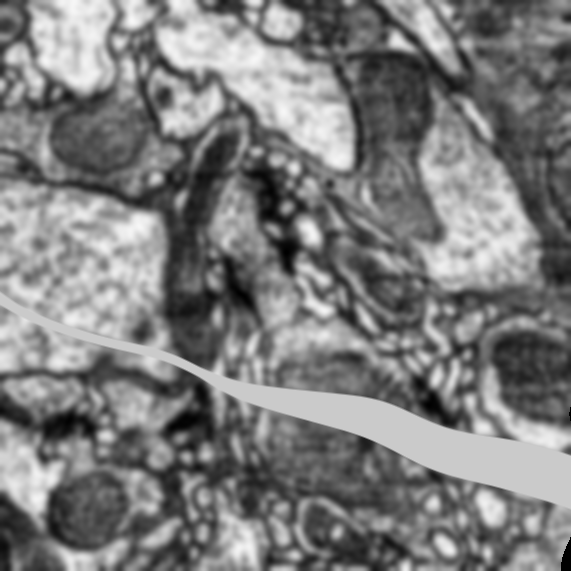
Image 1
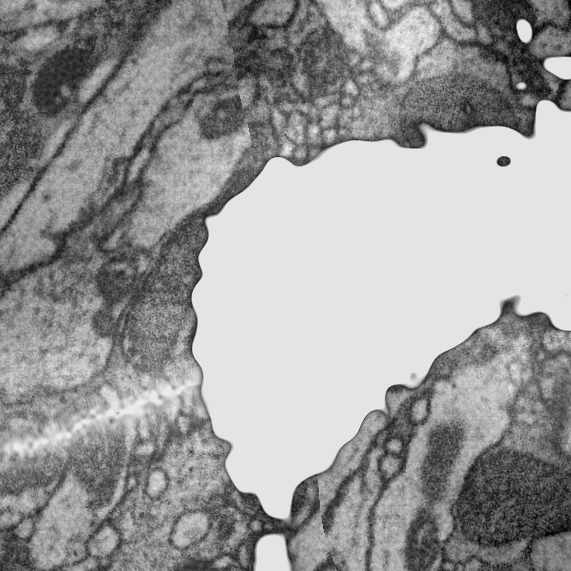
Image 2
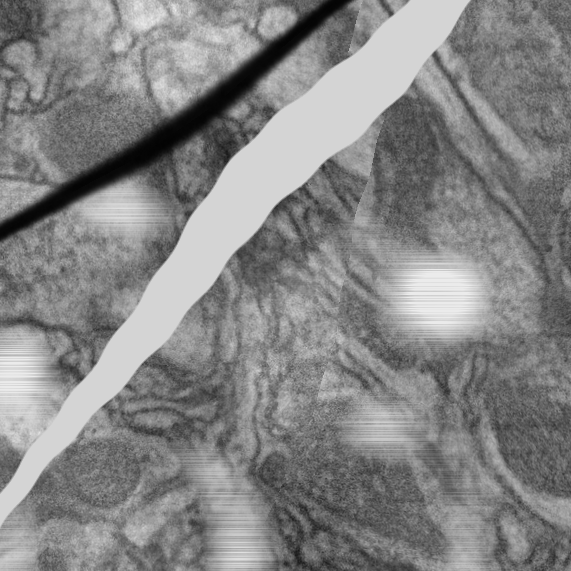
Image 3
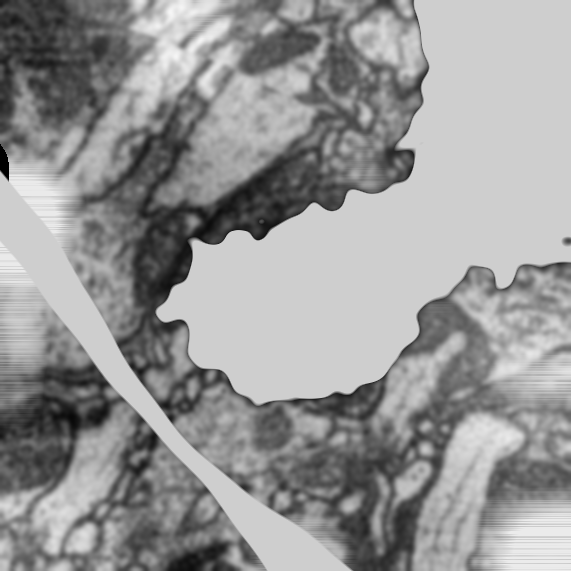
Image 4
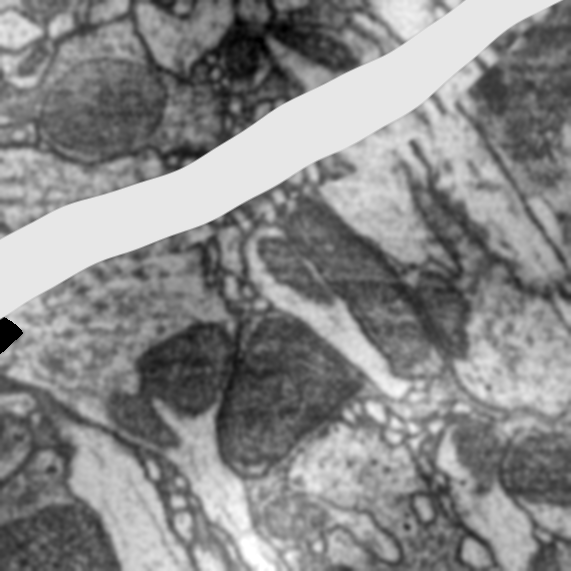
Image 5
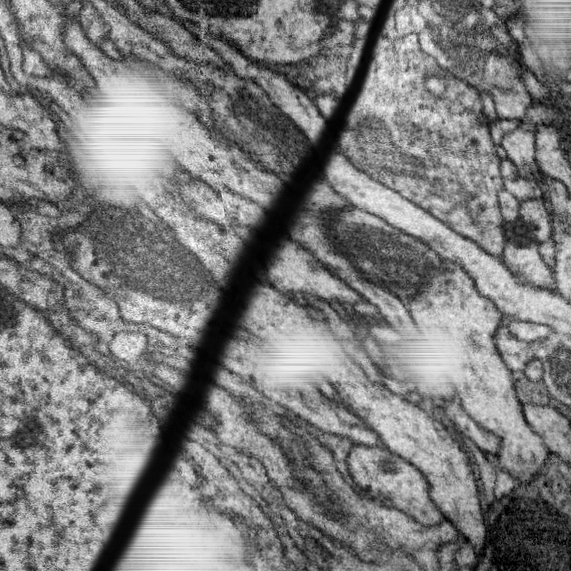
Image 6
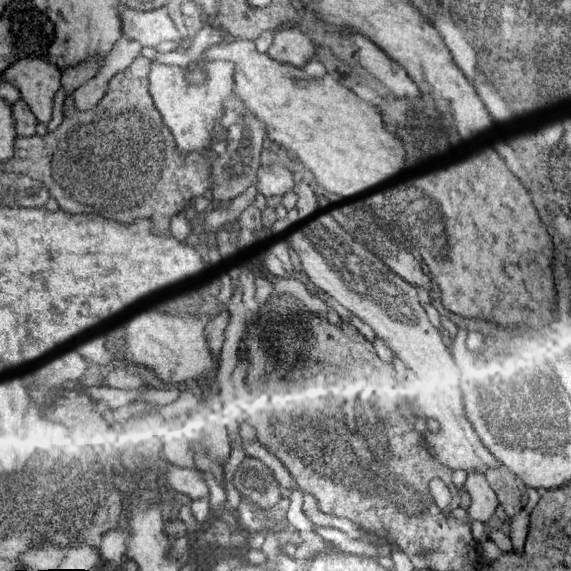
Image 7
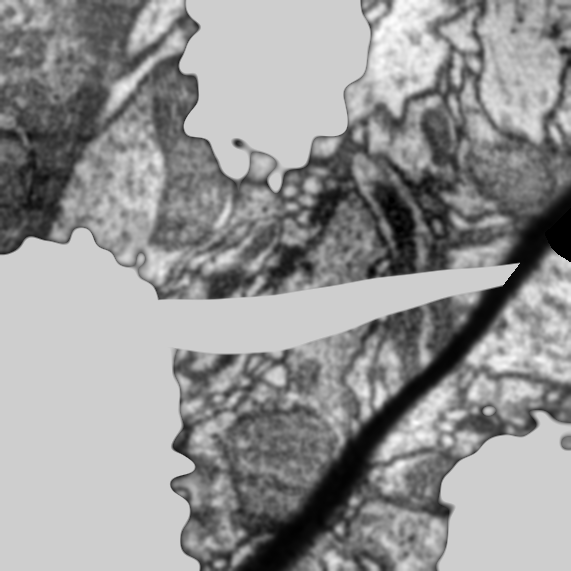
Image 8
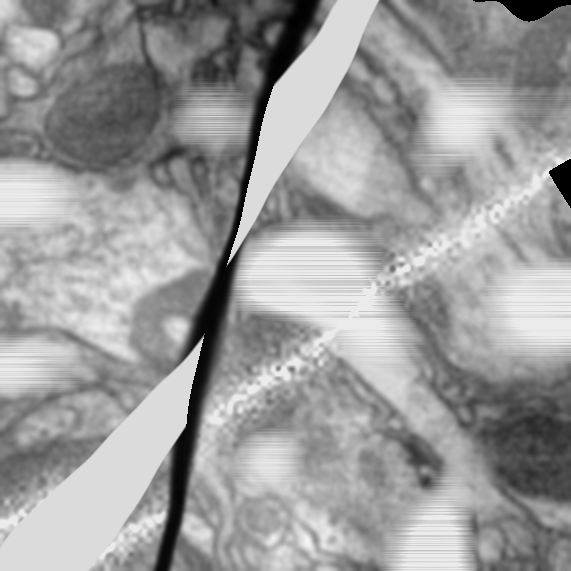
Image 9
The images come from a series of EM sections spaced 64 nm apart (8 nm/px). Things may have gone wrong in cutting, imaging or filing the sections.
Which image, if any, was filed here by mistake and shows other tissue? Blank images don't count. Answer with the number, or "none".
6

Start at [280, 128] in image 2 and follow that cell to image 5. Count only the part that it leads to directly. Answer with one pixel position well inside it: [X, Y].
[312, 174]

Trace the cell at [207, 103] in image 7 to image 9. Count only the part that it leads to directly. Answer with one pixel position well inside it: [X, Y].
[176, 50]

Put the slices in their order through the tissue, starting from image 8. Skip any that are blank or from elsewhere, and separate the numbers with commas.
8, 1, 3, 7, 9, 4, 5, 2

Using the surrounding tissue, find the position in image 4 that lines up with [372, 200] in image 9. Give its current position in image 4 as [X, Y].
[213, 180]

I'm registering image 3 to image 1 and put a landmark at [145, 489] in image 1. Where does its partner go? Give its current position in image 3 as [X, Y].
[162, 453]

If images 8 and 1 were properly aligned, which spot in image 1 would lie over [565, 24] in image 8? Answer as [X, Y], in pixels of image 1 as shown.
[30, 8]

